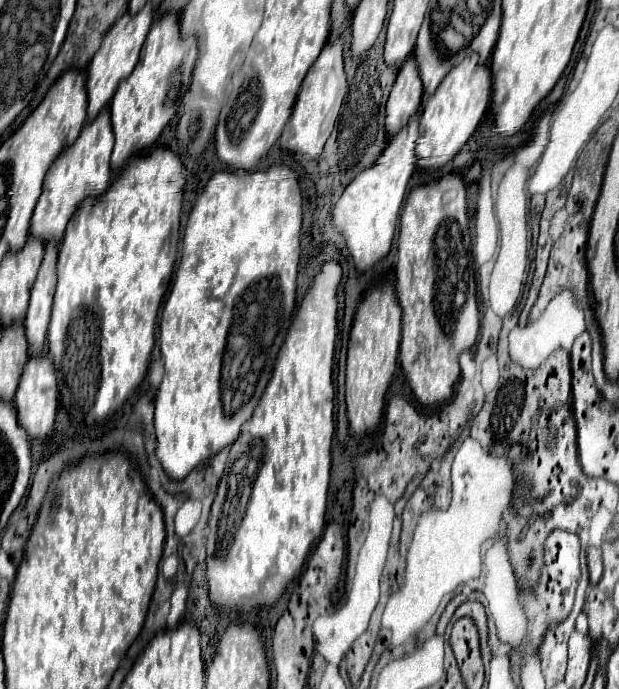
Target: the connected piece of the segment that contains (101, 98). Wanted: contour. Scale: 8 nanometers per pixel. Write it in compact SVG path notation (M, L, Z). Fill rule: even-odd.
M147 2L147 6L137 14L137 16L123 16L121 20L117 20L111 30L105 34L101 48L95 52L91 64L87 66L87 122L93 122L93 118L97 118L97 114L109 106L117 86L121 84L121 80L129 78L129 74L133 72L137 60L139 60L139 52L141 46L147 38L147 32L153 24L153 8Z

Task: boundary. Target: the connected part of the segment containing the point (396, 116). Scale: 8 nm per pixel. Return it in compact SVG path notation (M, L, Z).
M407 58L399 68L397 80L387 100L387 116L385 116L385 130L389 136L397 134L409 122L409 118L419 110L423 96L423 84L419 76L419 68L415 58Z

